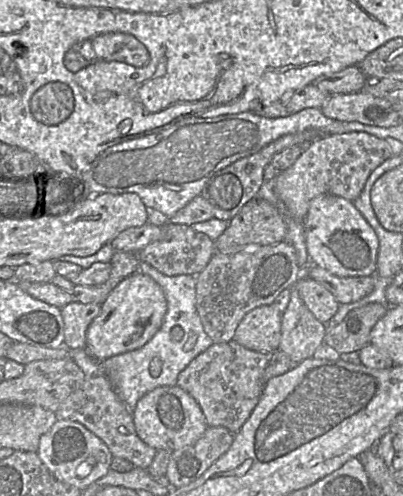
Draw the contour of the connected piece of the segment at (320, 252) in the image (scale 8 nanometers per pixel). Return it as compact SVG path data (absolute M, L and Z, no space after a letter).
M330 194L315 197L309 204L304 229L312 264L338 277L376 275L378 238L353 202Z

